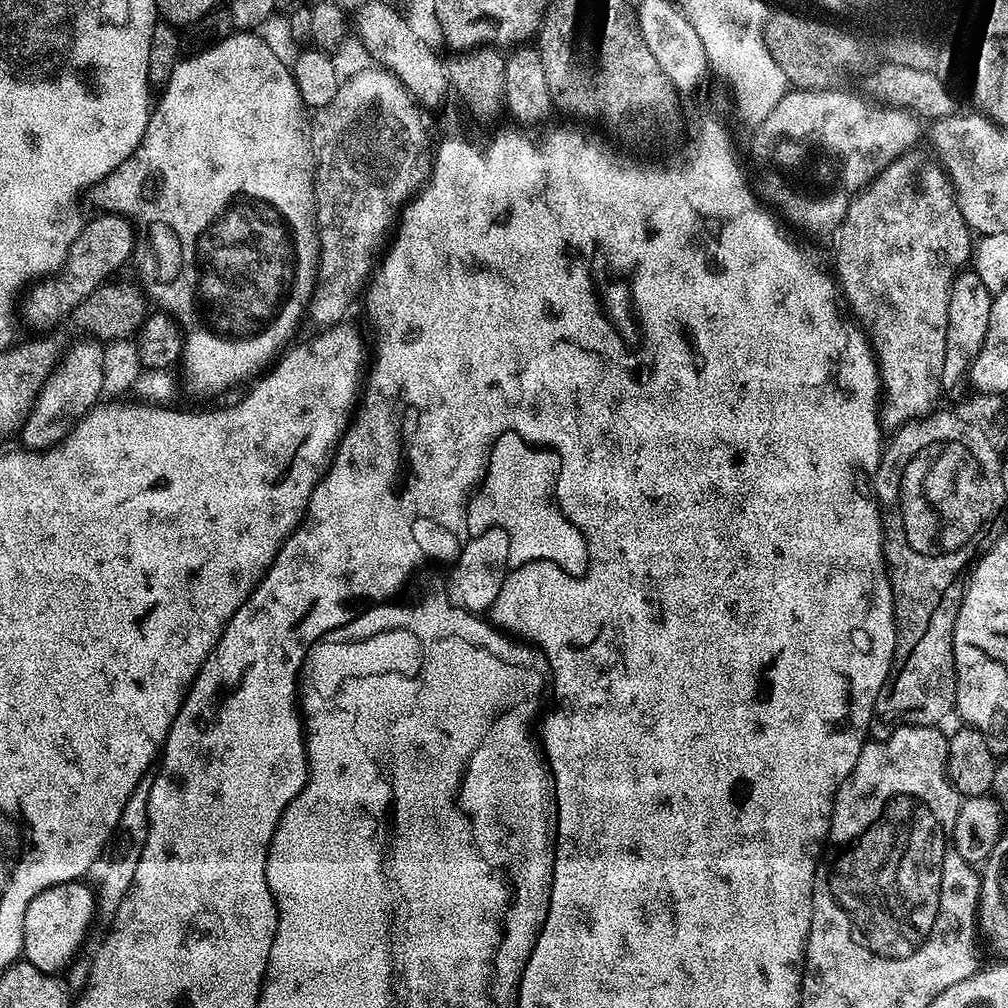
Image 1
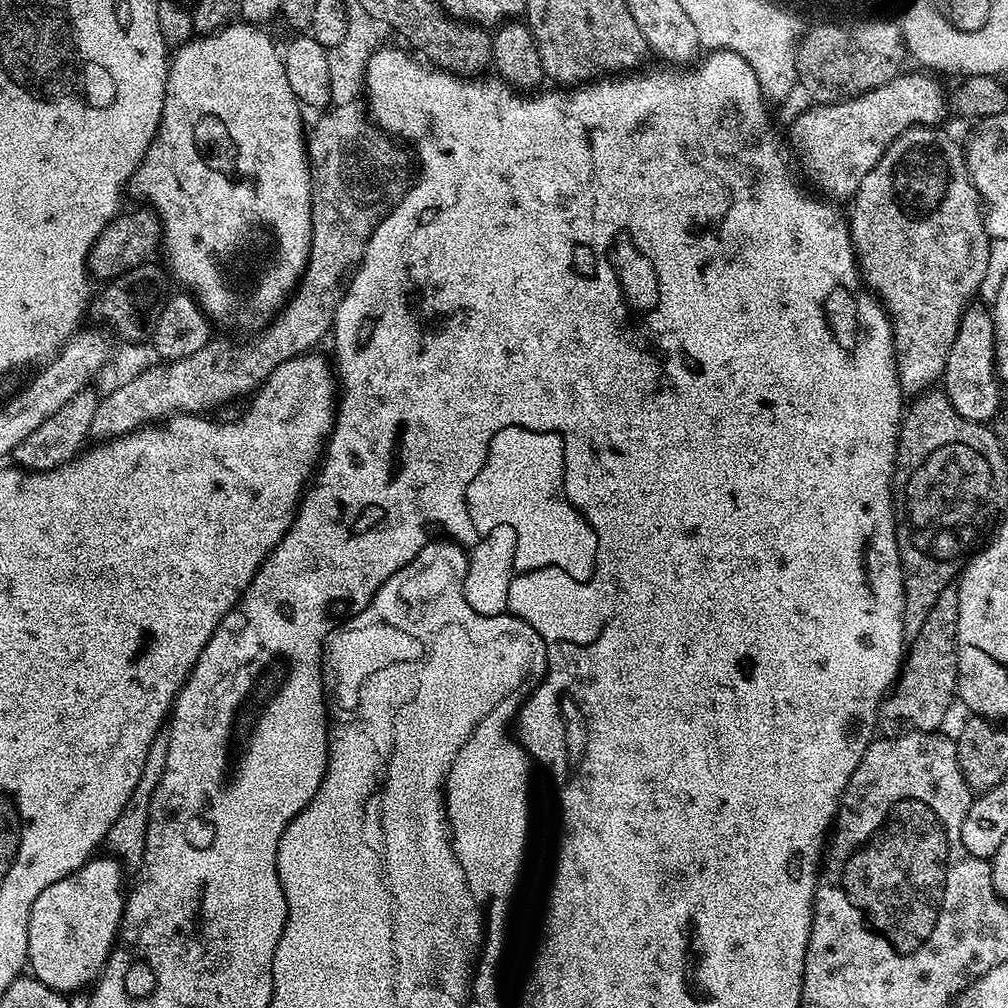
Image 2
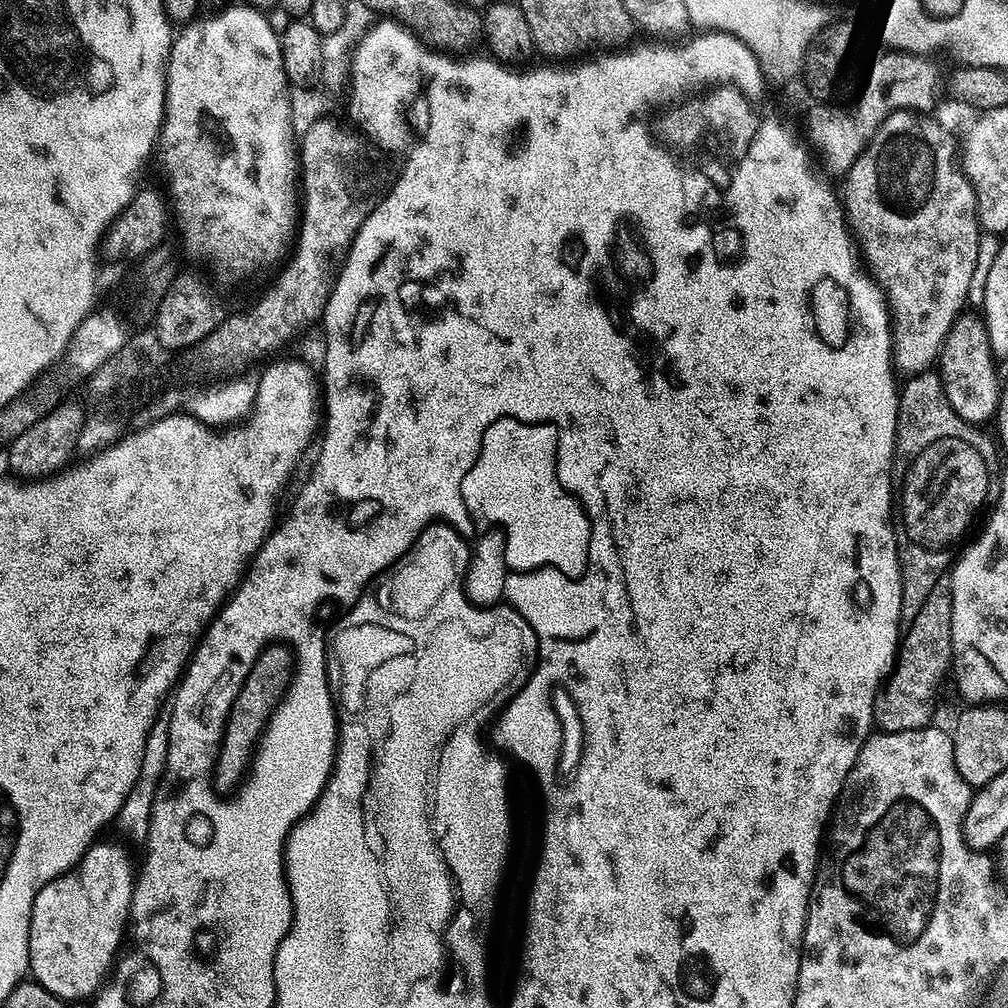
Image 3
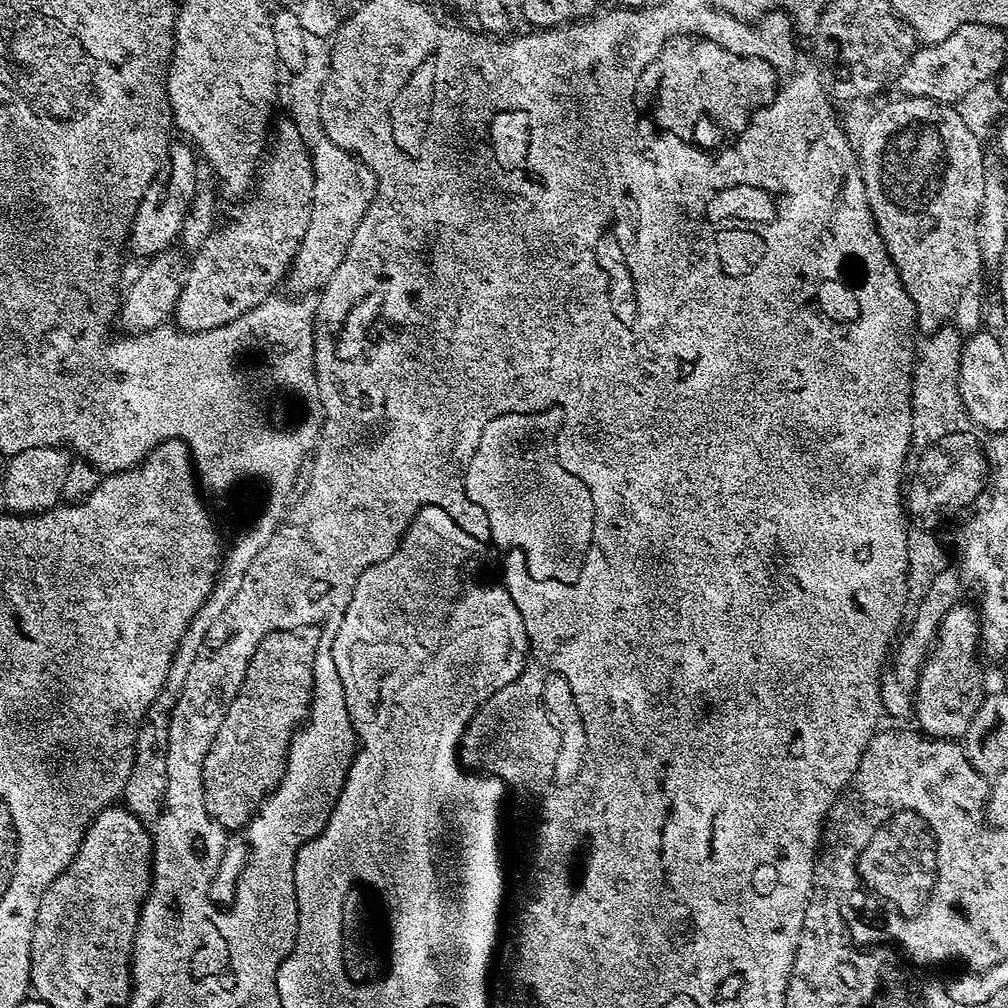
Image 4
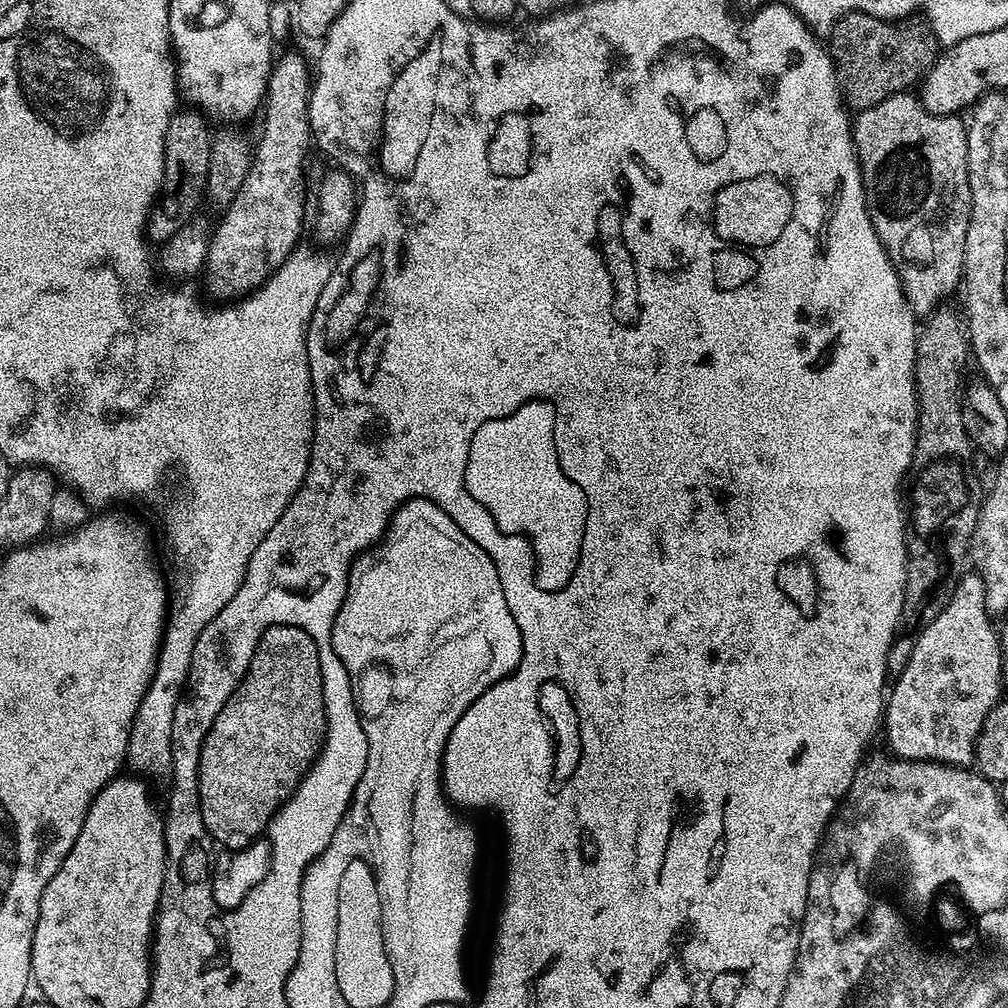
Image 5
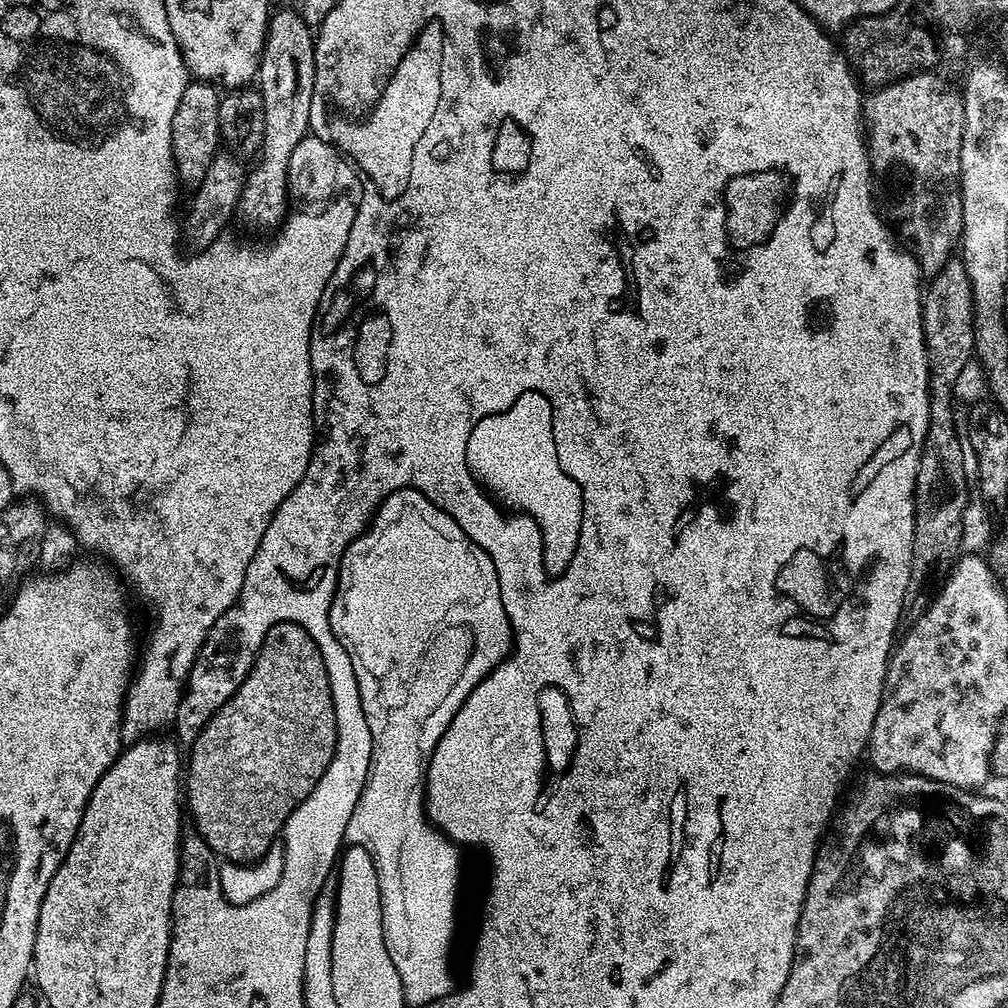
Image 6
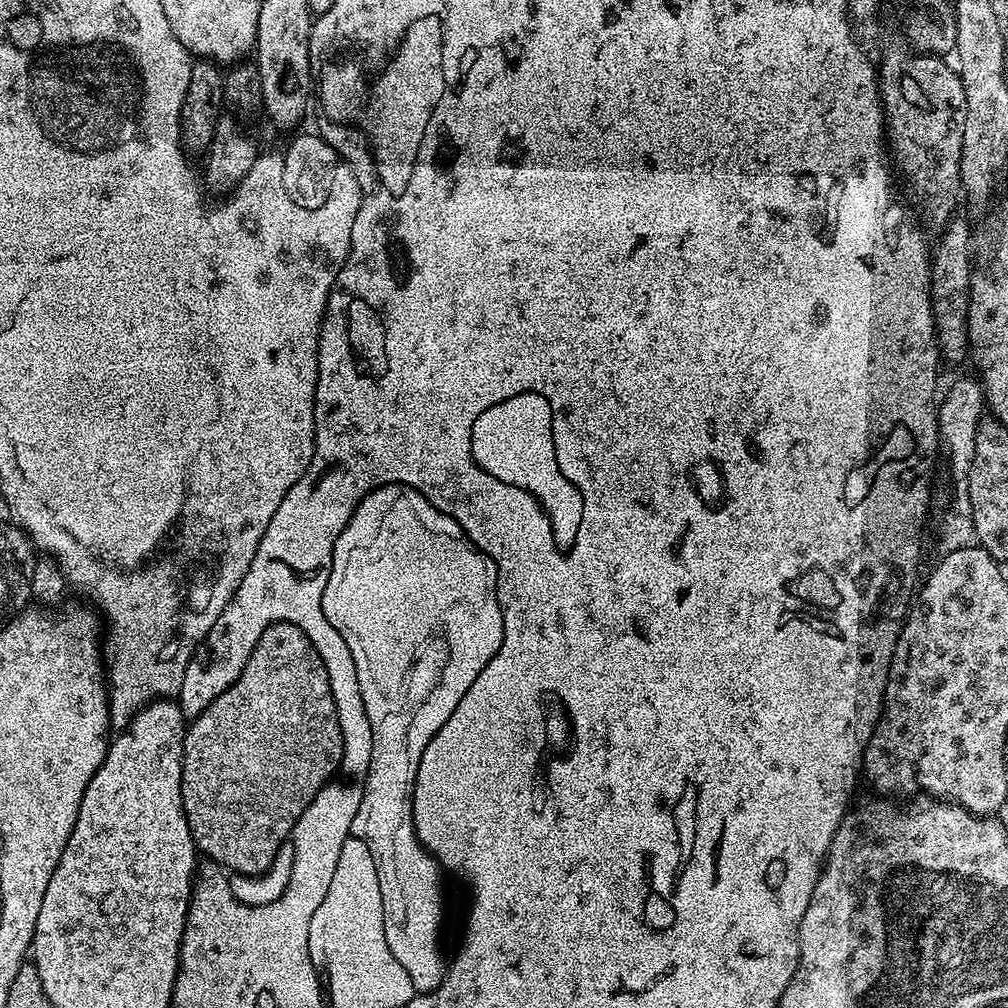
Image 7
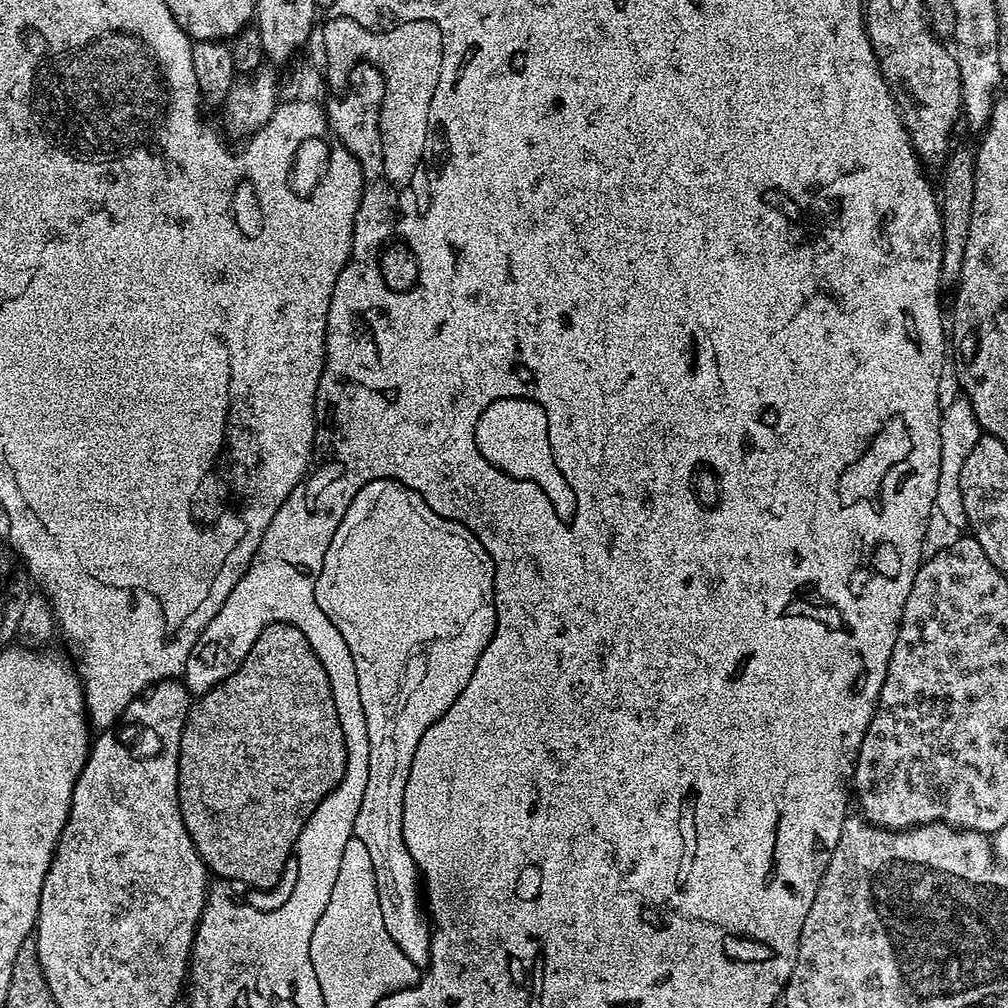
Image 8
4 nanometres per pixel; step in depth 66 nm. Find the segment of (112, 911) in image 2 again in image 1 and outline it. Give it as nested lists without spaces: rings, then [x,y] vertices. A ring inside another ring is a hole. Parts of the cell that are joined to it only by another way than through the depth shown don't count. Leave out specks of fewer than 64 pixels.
[[[71,880],[58,886],[50,886],[38,894],[26,906],[26,918],[22,922],[24,939],[23,959],[38,970],[60,974],[60,971],[80,952],[80,943],[92,924],[92,915],[98,912],[98,896],[80,880]]]

